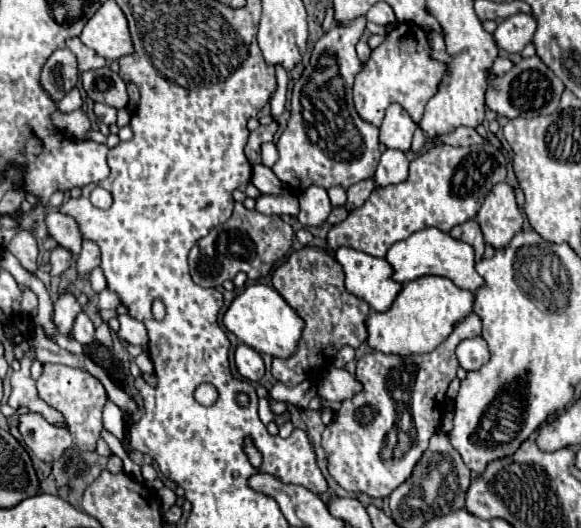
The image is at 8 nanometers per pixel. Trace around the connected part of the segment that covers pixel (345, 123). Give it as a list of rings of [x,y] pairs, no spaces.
[[[359,16],[325,32],[315,42],[311,62],[293,88],[291,116],[277,142],[279,160],[273,172],[285,182],[299,182],[299,190],[311,184],[349,188],[375,174],[381,156],[379,128],[365,122],[353,106],[353,80],[363,70],[363,62],[355,54],[355,44],[366,24],[365,16]]]

